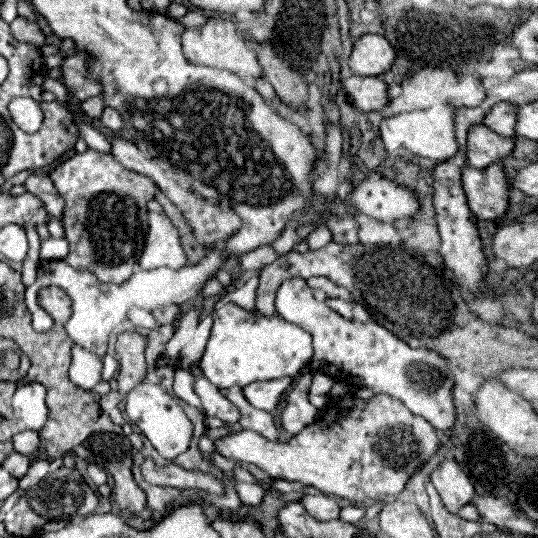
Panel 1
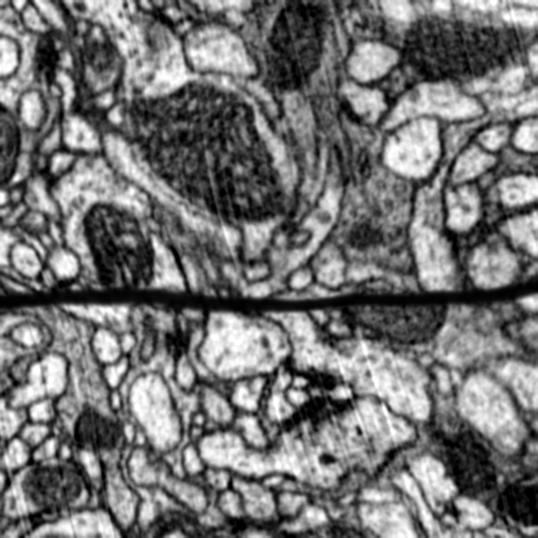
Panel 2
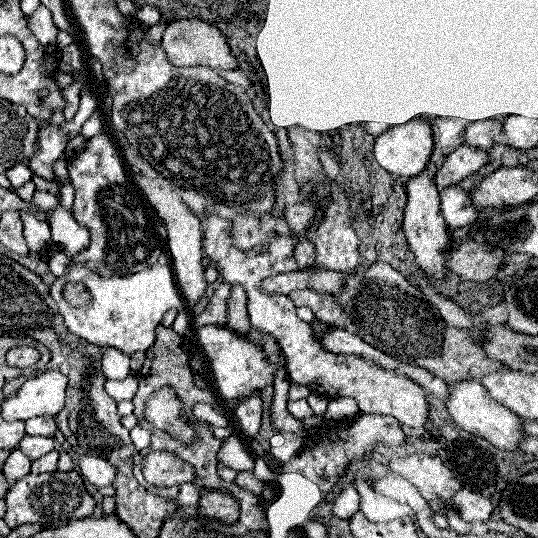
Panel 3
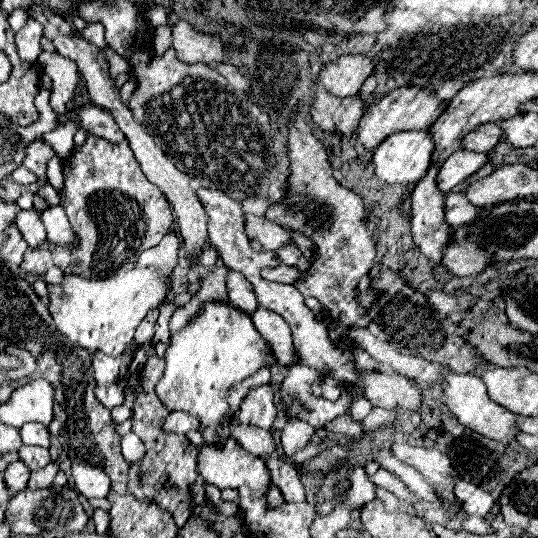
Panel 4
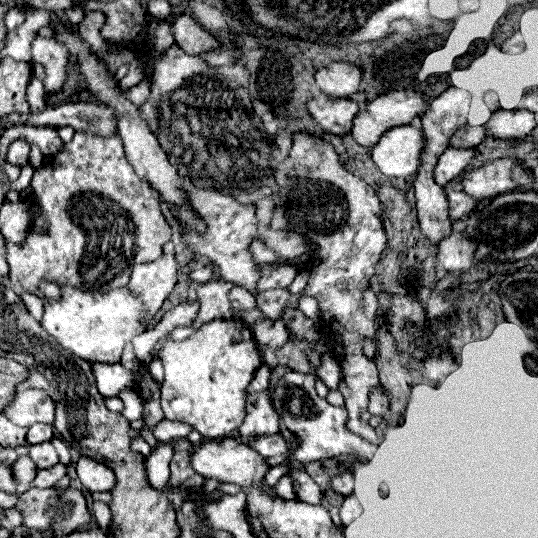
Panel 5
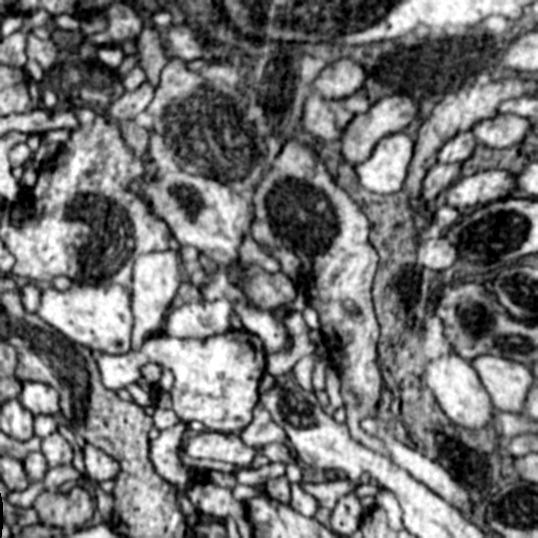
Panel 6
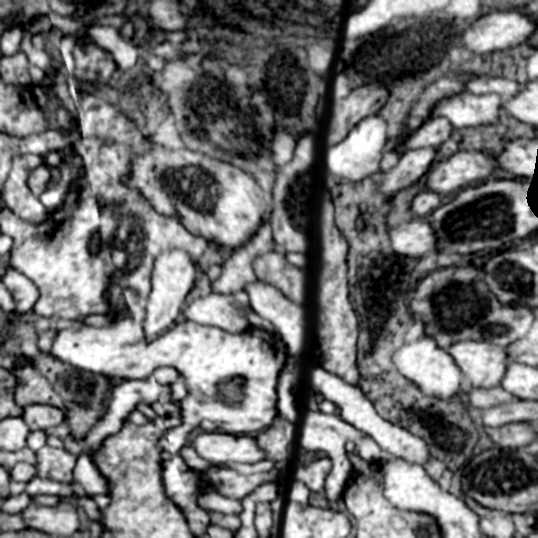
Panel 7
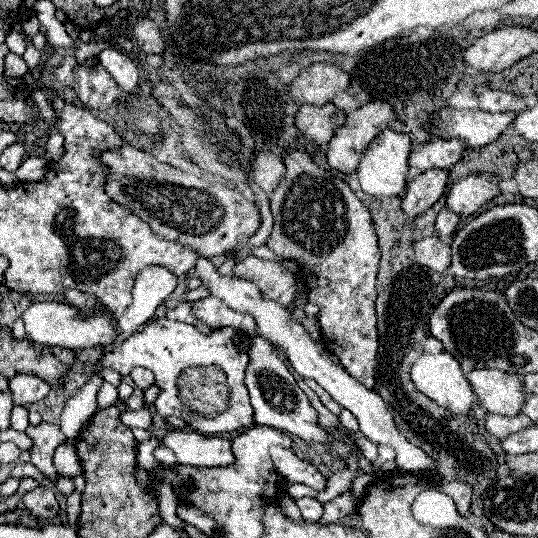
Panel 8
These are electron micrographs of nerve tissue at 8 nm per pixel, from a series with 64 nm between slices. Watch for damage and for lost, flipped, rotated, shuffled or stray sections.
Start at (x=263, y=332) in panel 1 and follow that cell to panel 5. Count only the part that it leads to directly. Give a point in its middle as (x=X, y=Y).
(x=206, y=375)

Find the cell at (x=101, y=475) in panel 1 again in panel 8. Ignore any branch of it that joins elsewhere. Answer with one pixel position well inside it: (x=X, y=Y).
(x=67, y=463)

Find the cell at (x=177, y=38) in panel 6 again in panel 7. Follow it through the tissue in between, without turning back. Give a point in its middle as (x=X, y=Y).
(x=165, y=15)

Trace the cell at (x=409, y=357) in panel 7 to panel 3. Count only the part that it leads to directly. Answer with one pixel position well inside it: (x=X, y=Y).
(x=471, y=408)

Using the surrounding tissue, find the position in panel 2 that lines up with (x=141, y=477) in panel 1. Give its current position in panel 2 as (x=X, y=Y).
(x=133, y=476)

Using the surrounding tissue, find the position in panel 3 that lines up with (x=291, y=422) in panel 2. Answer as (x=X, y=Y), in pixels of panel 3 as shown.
(x=290, y=439)

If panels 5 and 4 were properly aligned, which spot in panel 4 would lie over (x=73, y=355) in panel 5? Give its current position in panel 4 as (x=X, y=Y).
(x=74, y=346)

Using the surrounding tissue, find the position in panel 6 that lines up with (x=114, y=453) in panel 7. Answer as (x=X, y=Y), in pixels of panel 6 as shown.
(x=110, y=434)

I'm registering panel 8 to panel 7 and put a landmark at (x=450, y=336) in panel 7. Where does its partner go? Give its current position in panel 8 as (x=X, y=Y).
(x=473, y=360)

